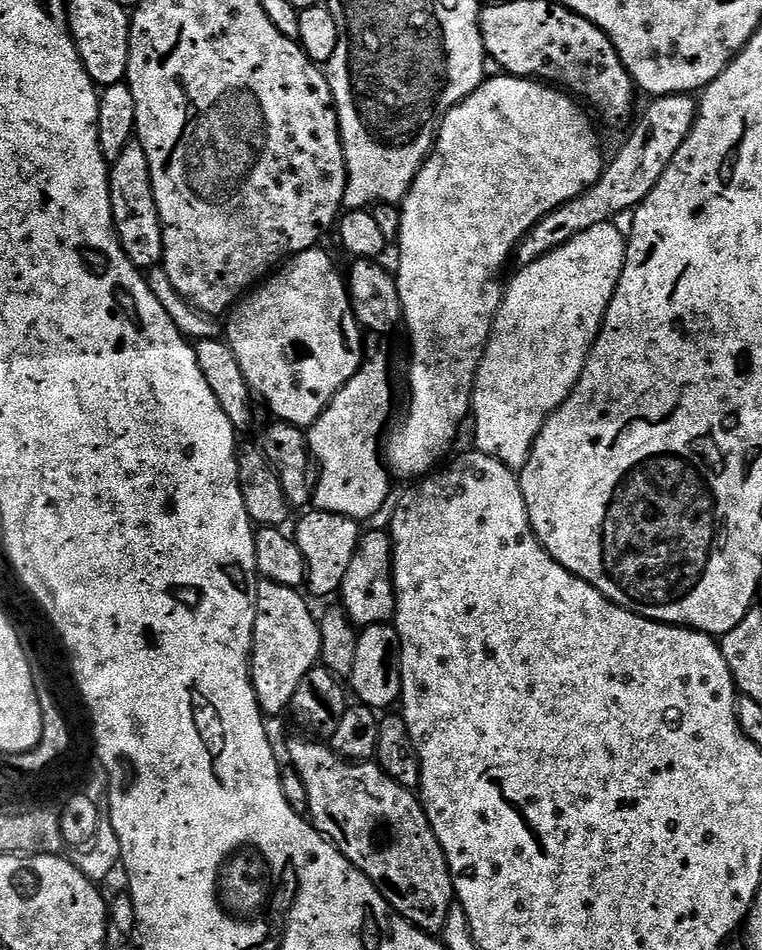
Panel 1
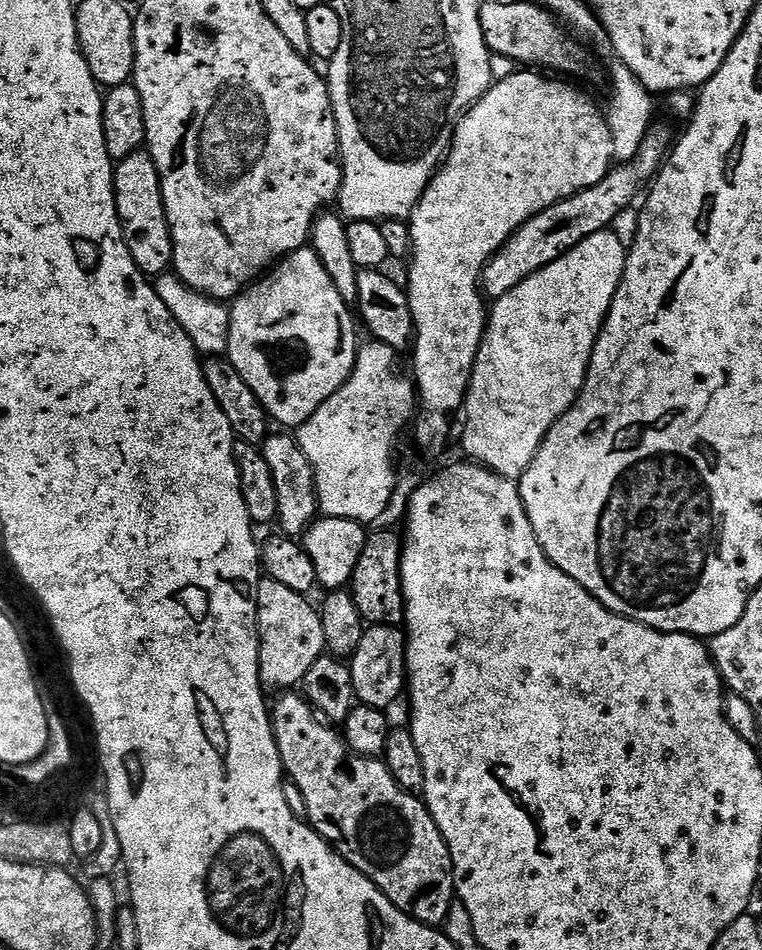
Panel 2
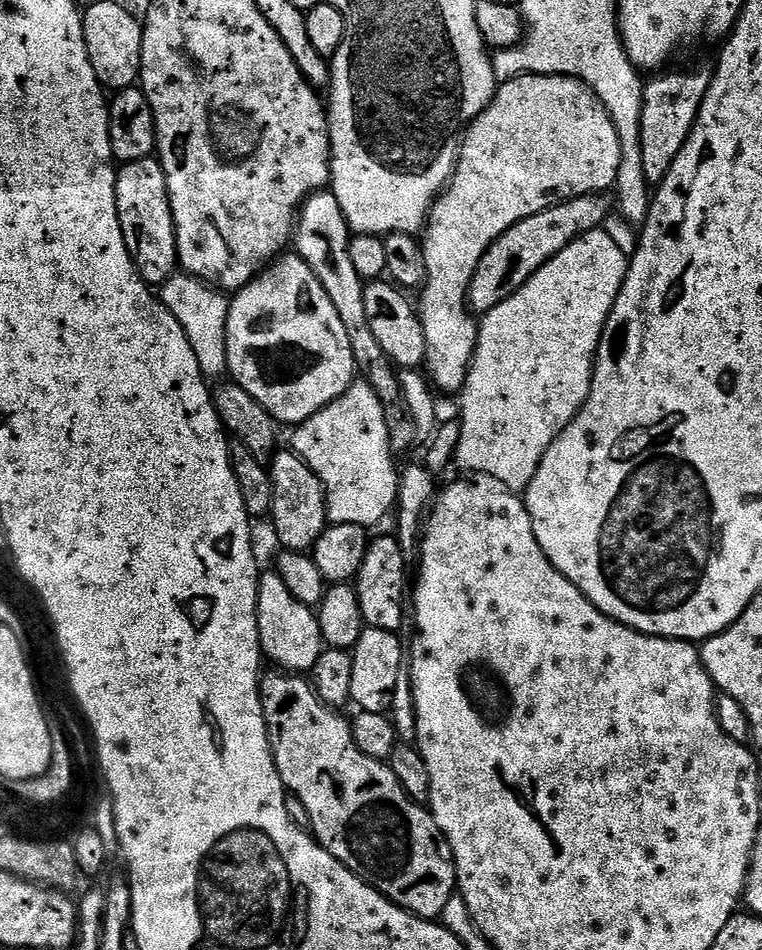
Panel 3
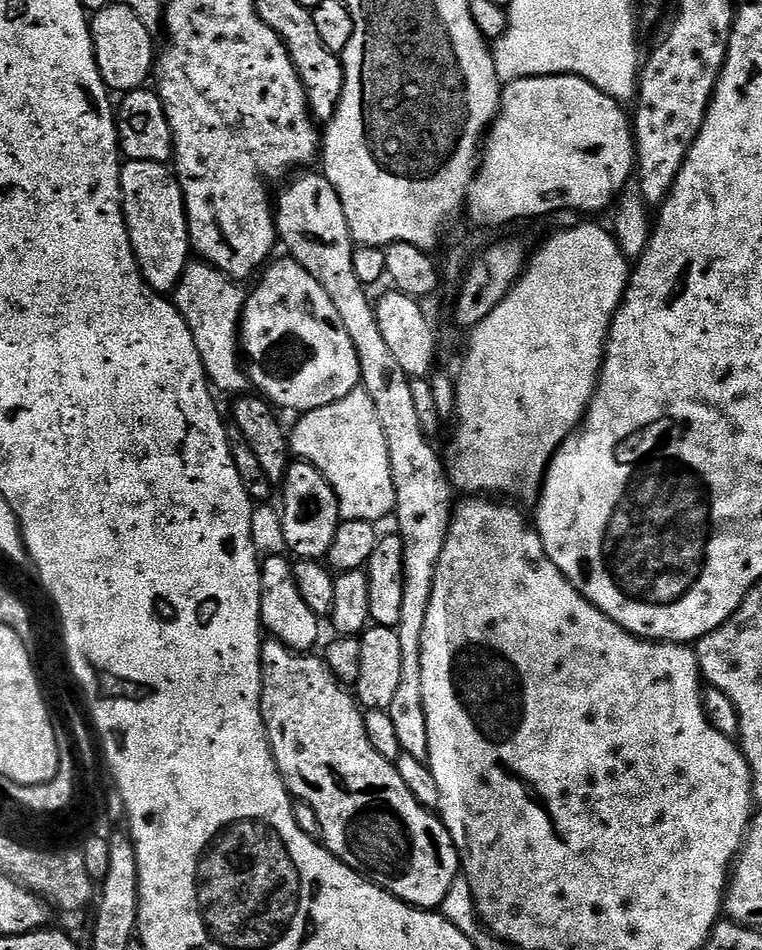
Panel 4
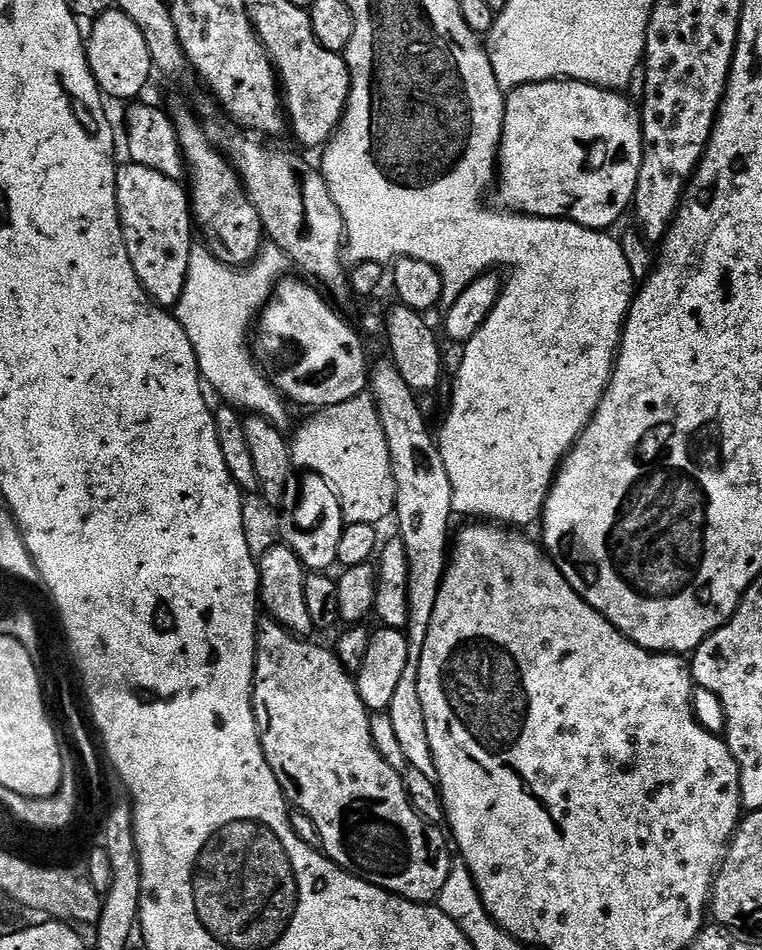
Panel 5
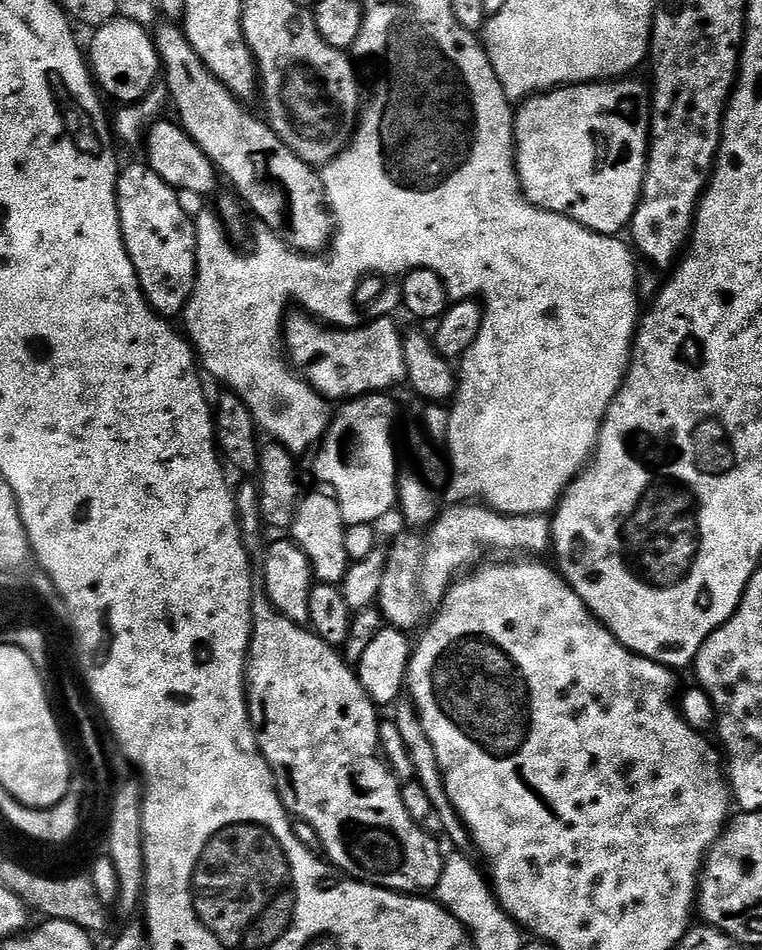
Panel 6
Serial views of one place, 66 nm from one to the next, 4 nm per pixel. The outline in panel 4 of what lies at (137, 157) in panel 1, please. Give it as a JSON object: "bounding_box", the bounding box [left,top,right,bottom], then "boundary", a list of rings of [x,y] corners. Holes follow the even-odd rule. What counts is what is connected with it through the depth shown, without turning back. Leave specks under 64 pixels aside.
{"bounding_box":[120,160,190,293],"boundary":[[[124,160],[120,165],[120,203],[124,205],[124,225],[142,278],[158,293],[175,293],[178,282],[190,263],[188,214],[184,211],[180,181],[170,171],[168,164],[149,160]]]}

